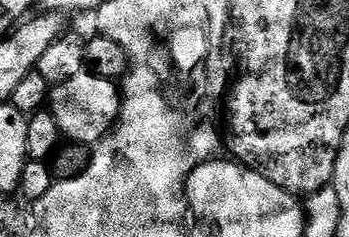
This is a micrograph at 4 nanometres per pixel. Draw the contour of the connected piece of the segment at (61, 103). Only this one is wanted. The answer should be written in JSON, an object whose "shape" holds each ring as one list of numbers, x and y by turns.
{"shape":[[85,72,52,89,49,109,57,120,60,135,68,143,93,148,114,128,119,118,120,101,120,87,112,79]]}

